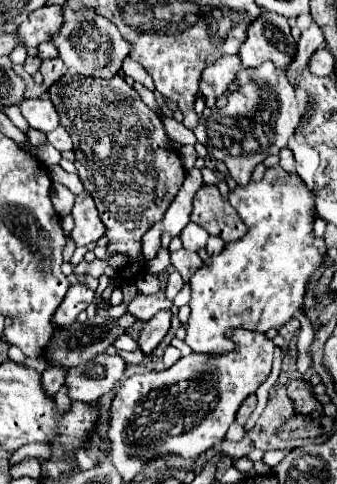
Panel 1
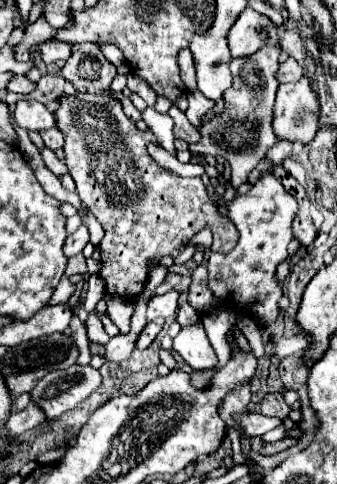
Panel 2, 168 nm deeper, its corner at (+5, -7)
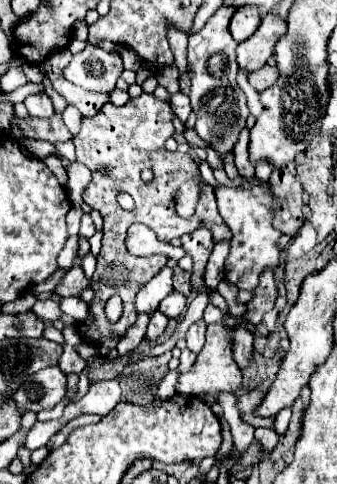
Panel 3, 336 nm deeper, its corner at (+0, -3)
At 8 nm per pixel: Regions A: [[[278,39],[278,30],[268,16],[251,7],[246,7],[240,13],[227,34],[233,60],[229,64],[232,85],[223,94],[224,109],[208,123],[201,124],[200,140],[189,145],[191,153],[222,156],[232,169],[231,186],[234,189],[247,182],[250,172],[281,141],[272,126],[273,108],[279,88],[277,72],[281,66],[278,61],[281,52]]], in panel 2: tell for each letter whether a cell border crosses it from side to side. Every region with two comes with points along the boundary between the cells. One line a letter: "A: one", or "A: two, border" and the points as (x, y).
A: two, border (278, 45), (265, 44), (250, 55), (233, 59)

